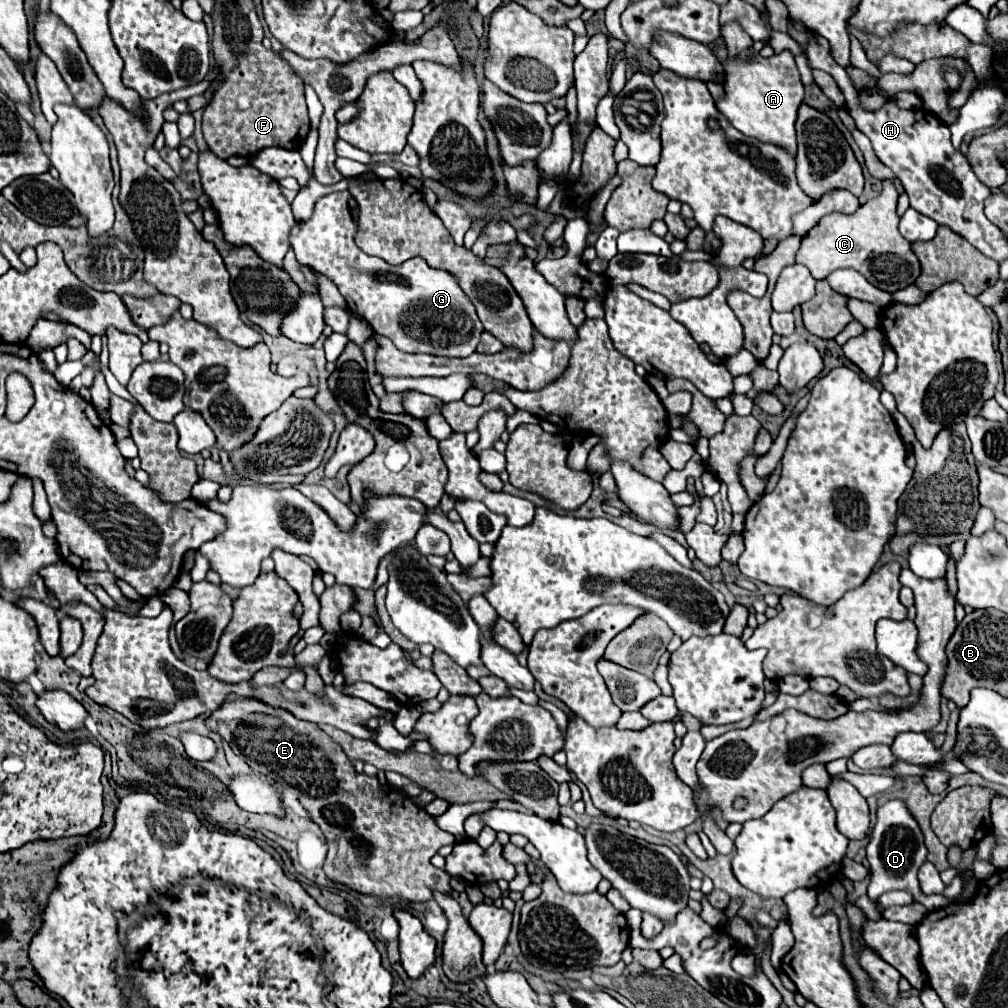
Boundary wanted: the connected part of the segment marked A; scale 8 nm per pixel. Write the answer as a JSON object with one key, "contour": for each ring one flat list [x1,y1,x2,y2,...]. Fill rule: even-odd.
{"contour":[[720,48,714,52,718,60,724,64,724,92,726,96,716,102,718,110,730,120,734,128,742,134,756,138,760,142,772,142,778,148,786,150,790,156,796,156,796,112,804,98,804,86,800,82,800,72,796,68,792,52,784,50,770,58,754,56,746,52,738,56,738,60,728,60,726,50]]}

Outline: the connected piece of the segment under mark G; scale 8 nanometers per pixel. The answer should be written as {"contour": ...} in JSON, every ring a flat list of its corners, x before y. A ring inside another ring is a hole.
{"contour":[[348,190,332,192,316,202,316,210,310,220,300,222,300,224,296,224,296,228,292,228,290,240,292,240,292,248,296,252,296,260,300,264,314,268,316,272,324,274,326,278,330,278,338,286,338,290,346,298,346,302,350,302,348,308,356,316,364,318,376,334,390,338,398,350,424,352,424,354,434,354,434,356,468,356,468,354,476,352,484,326,476,314,474,304,470,302,466,292,460,288,458,278,446,270,428,266,428,262,422,260,420,256,410,258,398,266,392,266,378,256,364,254,354,242,358,222,354,220,354,216,350,212,348,200,350,200],[410,306,414,306,414,318,406,318,406,312,410,310]]}

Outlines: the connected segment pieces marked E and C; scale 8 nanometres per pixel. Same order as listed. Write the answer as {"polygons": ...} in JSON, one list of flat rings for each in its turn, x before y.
{"polygons":[[[262,700,254,702,228,702,228,710,216,710,206,718,206,726,226,738,226,742,234,748,236,754,246,756,246,760,262,764,270,778,300,786,302,792,308,792,312,798,318,800,318,814,310,814,310,818,320,826,326,842,328,842,328,856,324,864,324,872,332,882,340,882,360,894,374,896,374,898,400,898,408,902,428,902,434,892,450,894,452,888,448,884,450,876,432,866,430,858,444,846,454,844,456,838,442,830,436,824,436,818,430,816,424,808,416,806,402,790,392,786,380,786,376,776,356,774,352,762,344,754,344,750,324,732,318,724,300,720,292,716,288,710,272,708]],[[884,180,884,188,876,198,870,198,852,214,826,214,804,238,796,262,804,264,814,278,824,280,838,268,852,268,866,280,886,292,896,292,914,284,920,272,920,262,910,250,910,242,898,230,896,214,898,190,892,180]]]}

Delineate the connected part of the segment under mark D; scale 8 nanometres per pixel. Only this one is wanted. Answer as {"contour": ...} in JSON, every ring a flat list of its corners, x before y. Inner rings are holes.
{"contour":[[890,800,884,806,878,808,878,820,872,828,872,836,870,842,866,846,868,850,868,862,870,862,870,886,868,886,868,896,870,900,877,902,878,896,882,896,884,892,890,890,906,890,914,896,914,900,926,906,927,910,934,911,950,904,964,904,970,902,974,898,976,892,976,882,970,880,968,886,962,890,960,896,956,898,946,898,942,894,924,895,920,892,918,886,918,868,920,864,926,860,926,846,924,846,924,836,916,824,916,820,912,818,912,814,908,812,908,808,904,806,902,800]]}

